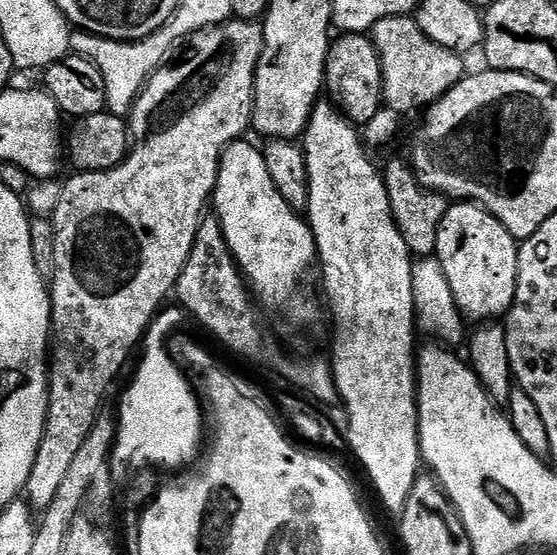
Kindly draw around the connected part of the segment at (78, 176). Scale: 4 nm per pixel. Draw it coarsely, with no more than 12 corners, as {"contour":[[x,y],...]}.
{"contour":[[264,25],[188,37],[50,217],[54,502],[252,128]]}

